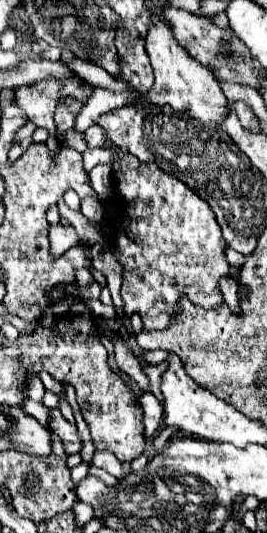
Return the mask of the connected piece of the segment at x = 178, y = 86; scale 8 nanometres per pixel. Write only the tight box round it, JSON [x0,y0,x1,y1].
[143,16,229,124]

